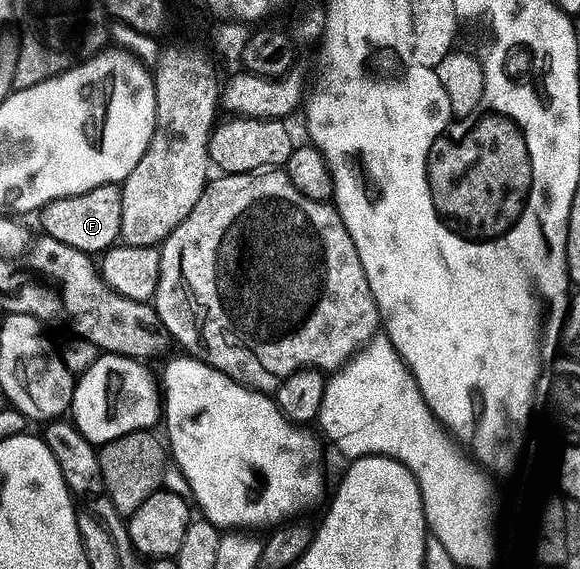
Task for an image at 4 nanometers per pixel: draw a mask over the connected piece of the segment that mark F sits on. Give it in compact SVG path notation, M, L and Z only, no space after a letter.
M121 185L95 187L83 195L55 199L40 210L41 233L59 243L88 255L104 255L121 241L123 227L123 188Z

